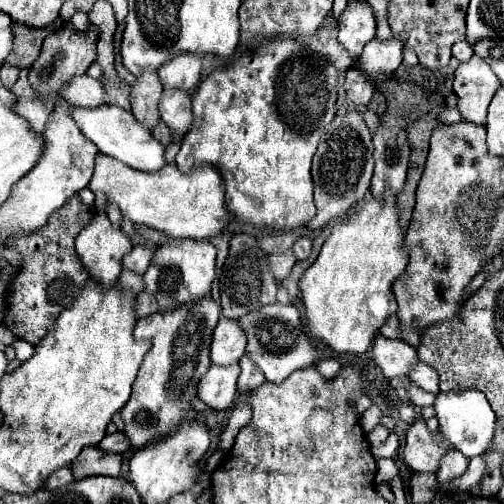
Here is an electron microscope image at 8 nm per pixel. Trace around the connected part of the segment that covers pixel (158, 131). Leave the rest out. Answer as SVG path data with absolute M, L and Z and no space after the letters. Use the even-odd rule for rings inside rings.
M159 123L153 129L153 135L155 135L155 139L159 139L159 143L163 143L163 147L167 147L171 143L171 139L173 139L173 133L171 133L171 129L165 123Z

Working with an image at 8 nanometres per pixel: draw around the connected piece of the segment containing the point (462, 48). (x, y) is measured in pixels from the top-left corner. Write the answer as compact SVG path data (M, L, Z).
M461 41L461 43L453 45L453 57L457 57L459 61L467 61L471 55L473 55L473 49L467 41Z

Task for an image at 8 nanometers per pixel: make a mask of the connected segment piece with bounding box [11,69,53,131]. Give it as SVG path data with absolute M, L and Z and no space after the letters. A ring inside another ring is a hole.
M21 69L21 75L19 75L15 87L11 89L15 93L15 97L17 97L15 111L29 121L31 129L43 131L53 107L51 107L51 103L43 101L41 97L37 97L33 93L33 89L31 89L31 85L27 81L27 73L29 73L29 69Z

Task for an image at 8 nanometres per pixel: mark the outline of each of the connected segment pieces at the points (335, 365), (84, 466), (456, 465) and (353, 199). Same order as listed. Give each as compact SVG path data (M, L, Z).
M323 359L323 361L319 361L317 363L317 369L319 369L319 373L325 377L325 379L331 379L331 377L335 377L337 373L339 373L339 369L341 369L341 365L339 365L339 361L337 359Z
M85 447L79 453L79 459L71 463L71 471L75 479L83 479L89 475L109 475L109 477L119 477L121 471L121 455L107 453L99 447Z
M451 449L443 461L441 461L441 467L437 471L437 483L439 487L445 487L447 483L453 483L457 477L461 477L465 473L469 465L469 459L465 455L459 455L459 451Z
M357 111L337 115L327 127L313 159L313 183L317 215L307 223L309 229L321 229L331 219L347 213L351 205L363 199L373 175L373 143L371 133Z

